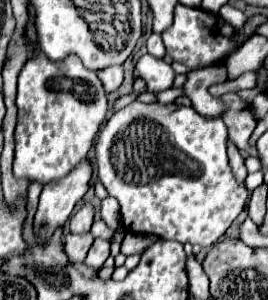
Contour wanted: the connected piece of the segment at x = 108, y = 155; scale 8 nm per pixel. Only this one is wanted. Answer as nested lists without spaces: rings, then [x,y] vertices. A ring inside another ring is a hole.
[[[132,101],[116,111],[100,129],[96,139],[98,179],[118,199],[122,225],[130,233],[156,235],[178,243],[212,247],[242,213],[248,203],[248,189],[236,181],[226,155],[228,131],[222,119],[204,119],[194,107]]]

